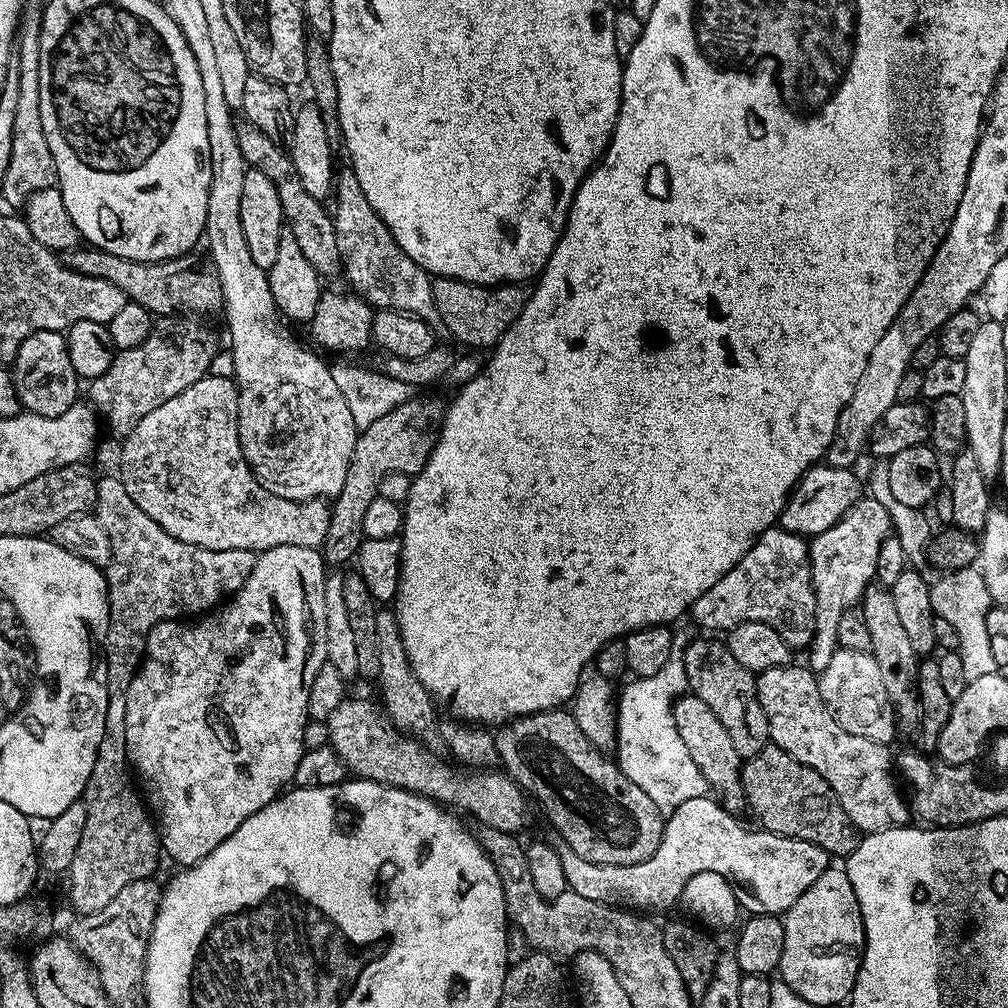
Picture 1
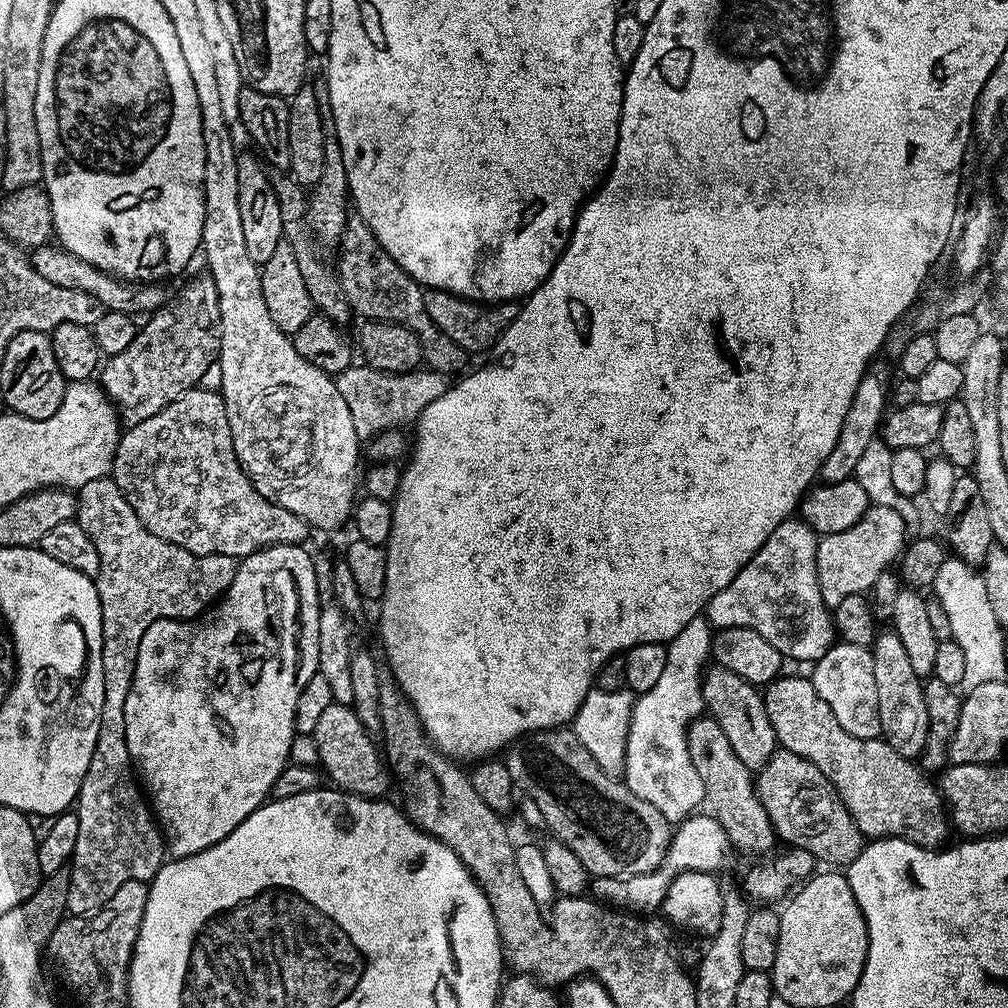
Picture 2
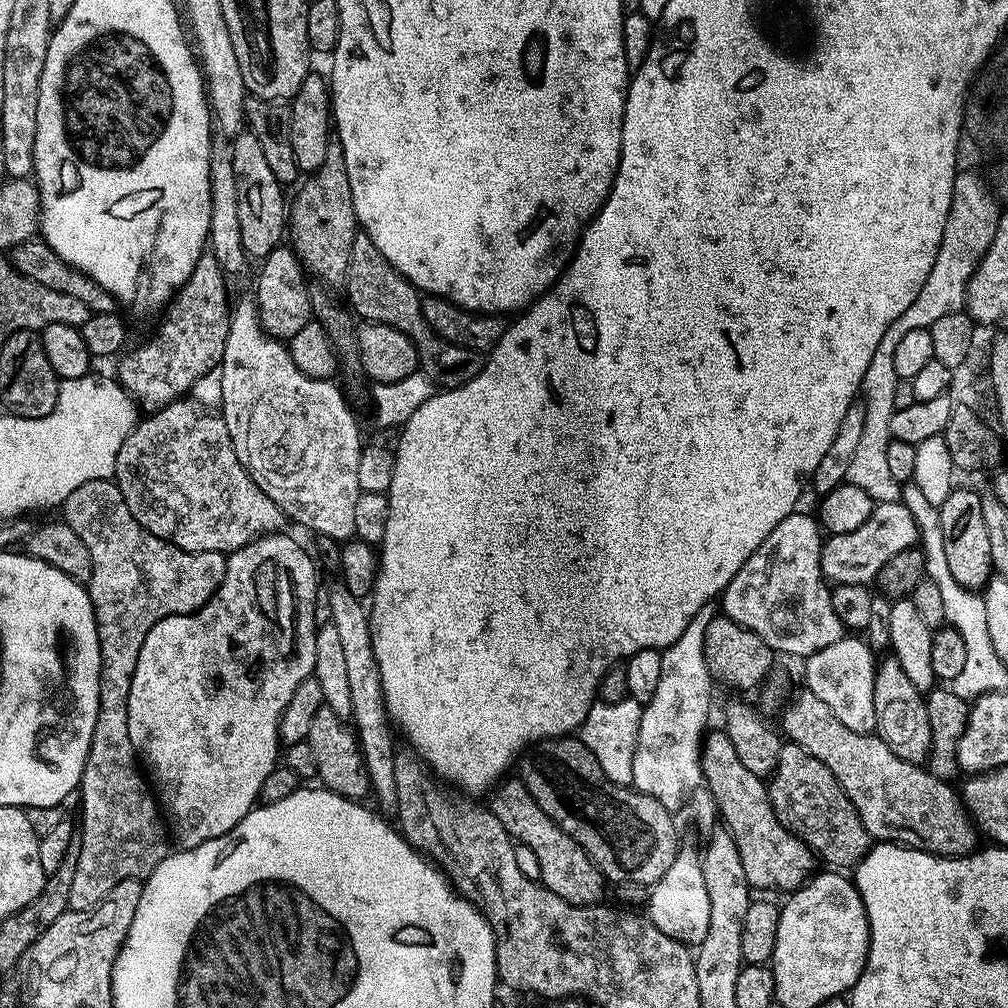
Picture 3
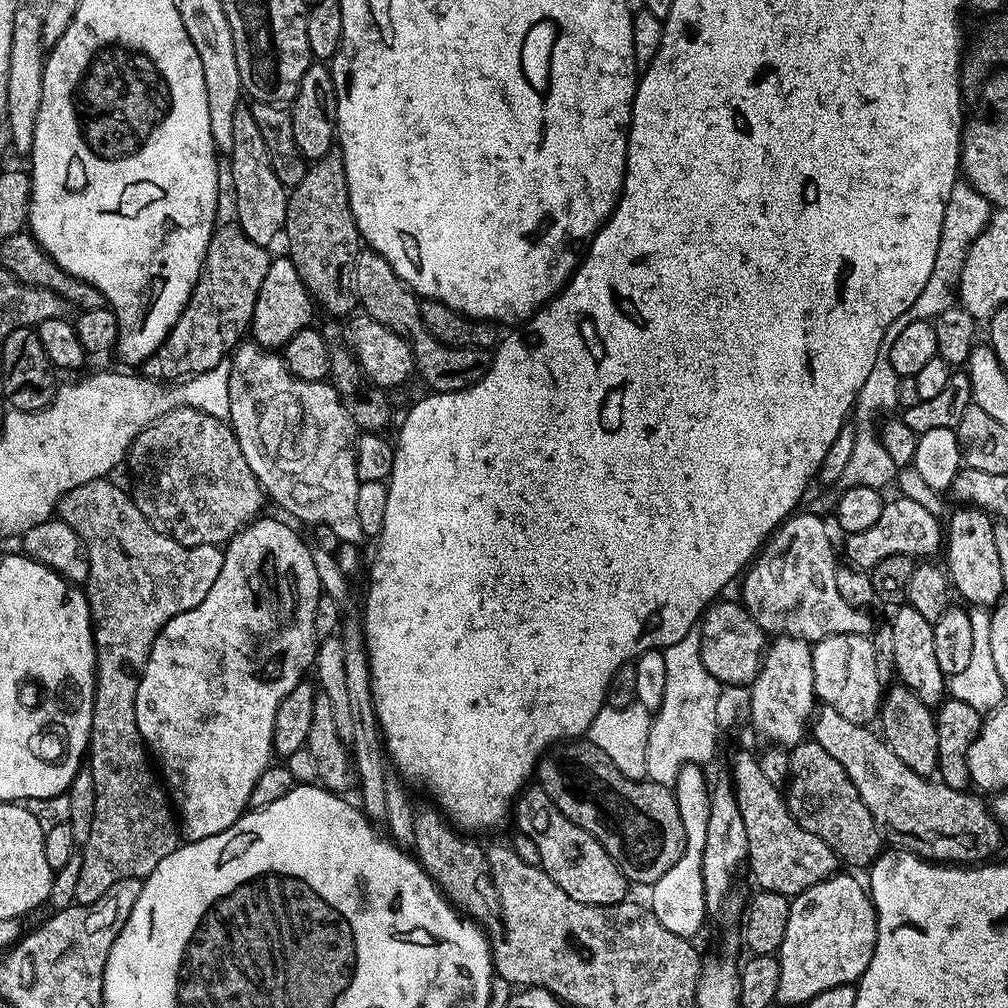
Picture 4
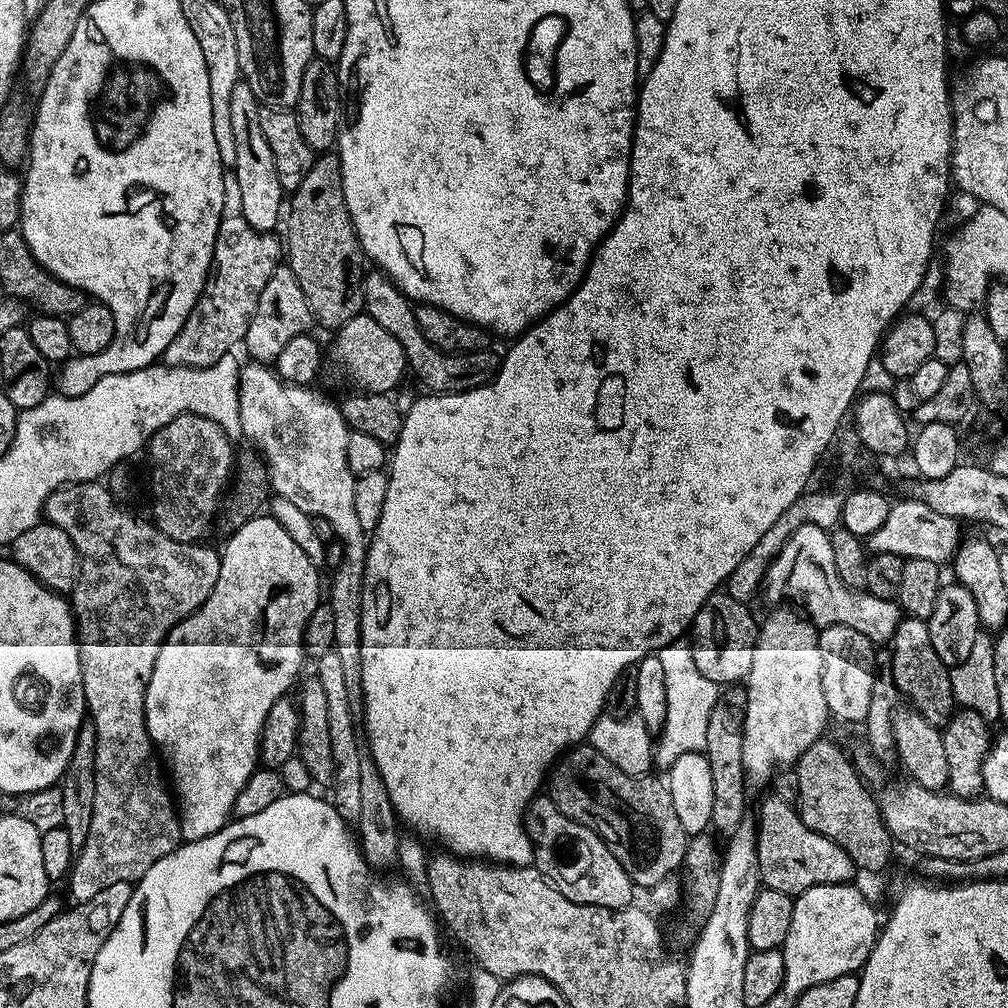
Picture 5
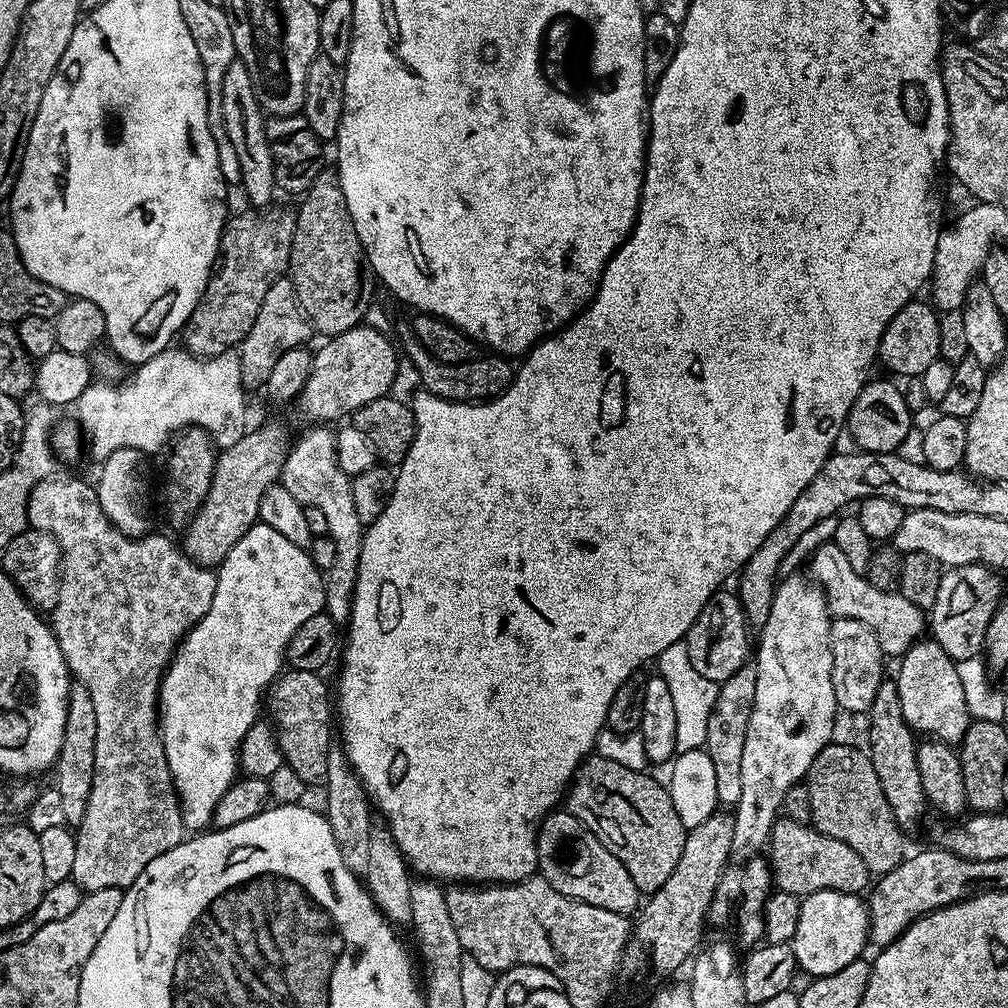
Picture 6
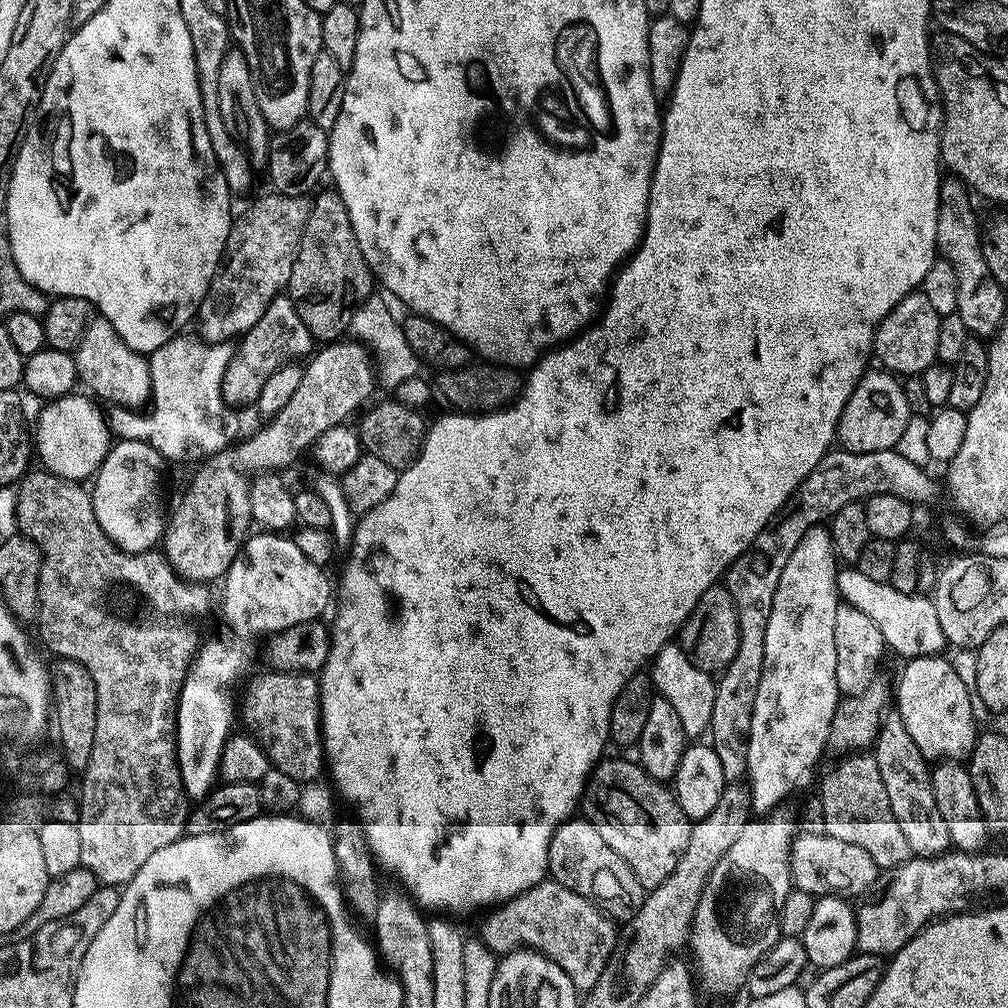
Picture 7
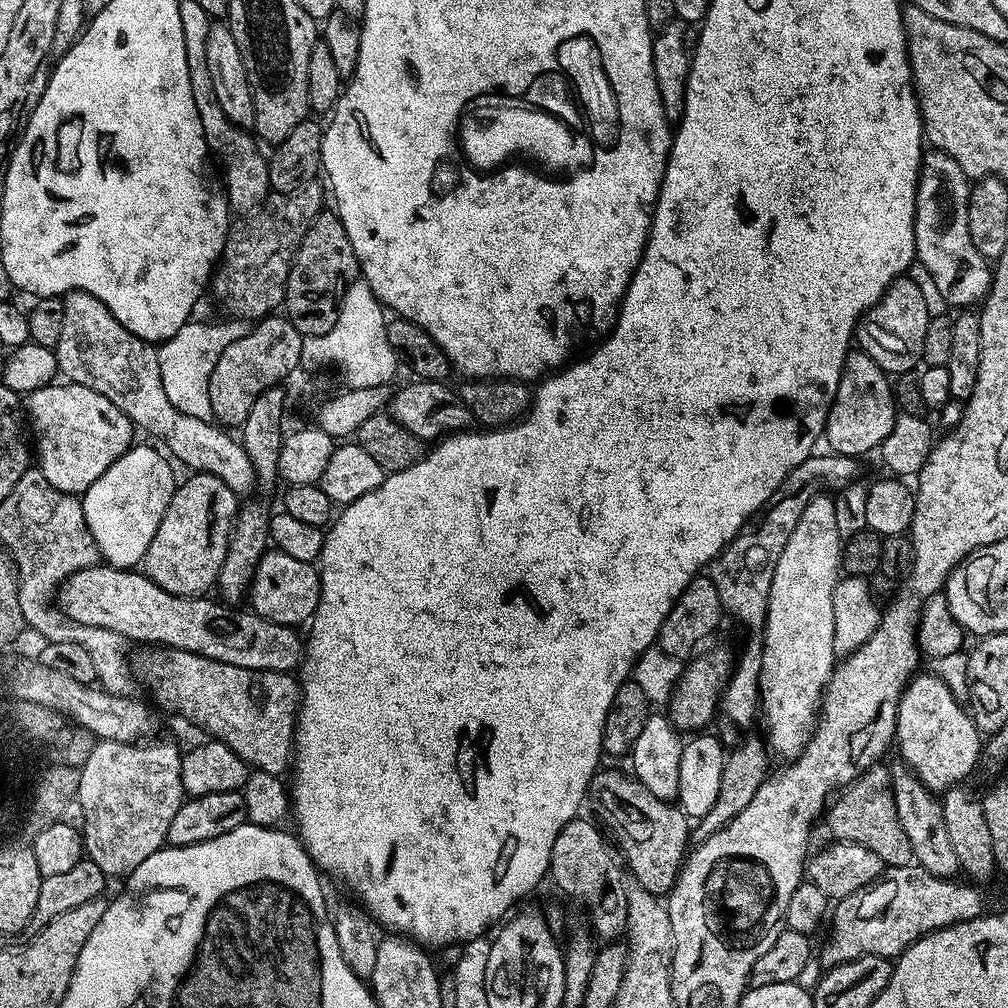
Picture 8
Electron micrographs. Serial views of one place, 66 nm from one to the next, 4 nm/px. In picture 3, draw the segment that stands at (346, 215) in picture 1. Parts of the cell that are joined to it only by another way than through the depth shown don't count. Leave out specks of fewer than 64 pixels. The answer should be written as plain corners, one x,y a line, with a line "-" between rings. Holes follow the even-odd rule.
358,234
354,238
354,246
350,250
350,262
346,277
346,289
351,311
361,321
385,324
410,338
416,347
416,358
419,367
440,386
455,386
465,384
470,378
480,373
482,360
470,348
446,342
426,322
420,305
421,293
391,264
370,242
370,238

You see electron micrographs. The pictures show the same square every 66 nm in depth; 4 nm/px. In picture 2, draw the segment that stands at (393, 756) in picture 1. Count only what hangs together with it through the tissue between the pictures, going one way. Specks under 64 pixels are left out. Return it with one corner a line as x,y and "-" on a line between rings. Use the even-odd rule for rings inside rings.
333,702
326,706
320,716
318,726
310,733
318,742
318,764
337,789
352,792
356,796
380,798
385,795
390,781
390,772
386,767
385,757
378,747
377,741
370,738
366,726
358,718
352,706
-
370,739
370,740
368,740
-
328,771
328,772
327,772

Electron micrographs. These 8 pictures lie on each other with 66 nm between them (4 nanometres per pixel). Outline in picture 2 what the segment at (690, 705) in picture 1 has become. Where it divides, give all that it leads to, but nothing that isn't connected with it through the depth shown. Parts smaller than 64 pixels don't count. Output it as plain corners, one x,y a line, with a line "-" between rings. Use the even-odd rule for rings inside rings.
701,714
689,724
688,749
690,762
694,762
698,778
702,778
707,811
721,824
728,835
731,847
737,853
753,852
758,856
756,858
768,854
763,852
770,851
772,843
777,843
778,837
756,793
754,772
747,769
741,759
734,754
725,731
710,715

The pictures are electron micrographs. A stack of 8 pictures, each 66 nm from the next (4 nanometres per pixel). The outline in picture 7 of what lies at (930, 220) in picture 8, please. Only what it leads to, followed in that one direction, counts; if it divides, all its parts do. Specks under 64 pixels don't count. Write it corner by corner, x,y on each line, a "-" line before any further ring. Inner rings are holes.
941,179
938,184
938,196
940,192
940,204
938,203
938,215
936,217
936,247
939,255
952,263
956,274
956,312
965,324
969,333
977,337
991,337
997,331
998,321
1001,319
1000,311
1004,308
1004,296
996,292
997,285
992,282
982,284
987,279
988,267
982,258
980,239
977,229
972,229
968,221
968,196
970,192
959,179
-
996,287
996,288
995,288
-
977,332
977,333
976,333

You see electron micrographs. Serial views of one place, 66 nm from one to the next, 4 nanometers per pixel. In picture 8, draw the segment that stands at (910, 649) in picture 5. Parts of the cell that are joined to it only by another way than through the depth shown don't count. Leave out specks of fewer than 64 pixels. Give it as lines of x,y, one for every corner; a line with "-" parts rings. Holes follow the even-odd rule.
917,674
909,680
904,687
904,693
898,706
896,715
895,747
900,747
899,759
908,765
914,775
924,783
929,790
943,794
950,788
957,787
971,774
982,760
982,733
972,721
971,715
966,711
965,705
956,701
952,688
944,680
936,676
923,676

